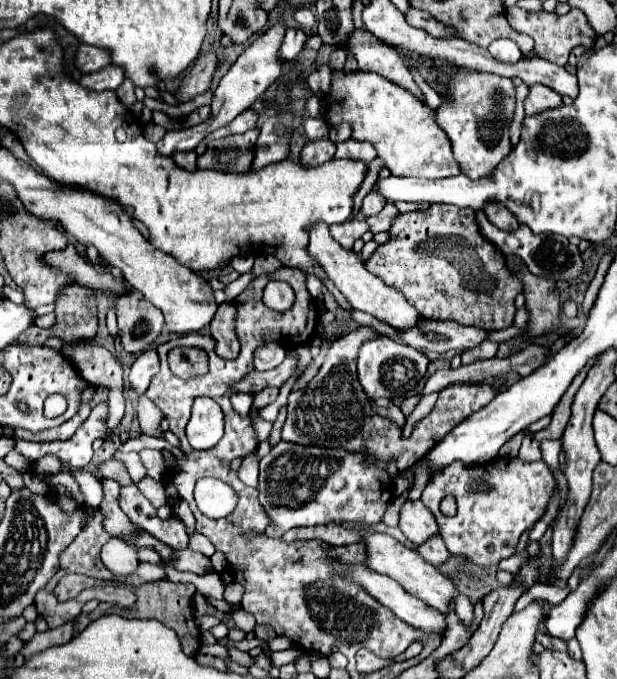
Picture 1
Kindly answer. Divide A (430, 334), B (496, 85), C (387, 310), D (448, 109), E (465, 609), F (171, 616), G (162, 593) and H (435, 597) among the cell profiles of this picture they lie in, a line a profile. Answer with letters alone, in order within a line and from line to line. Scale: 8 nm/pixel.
A
B D
C
E
F G
H

